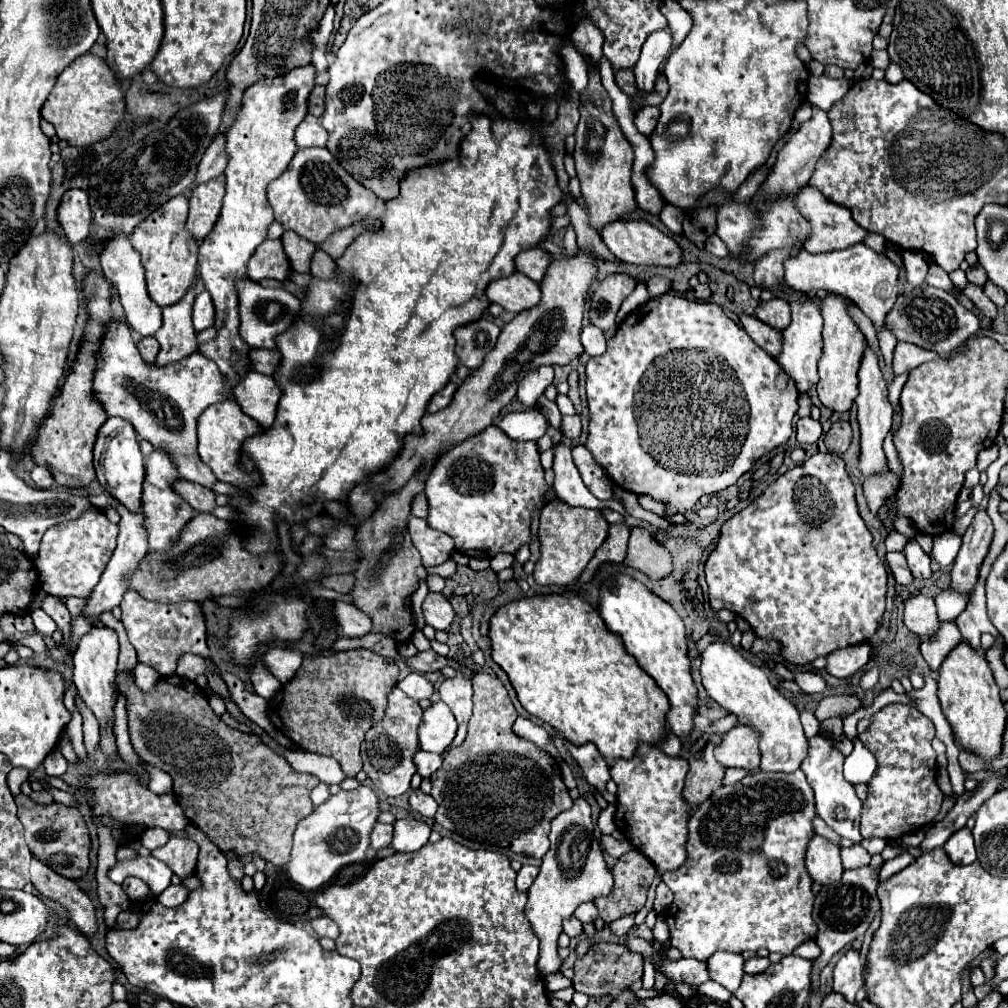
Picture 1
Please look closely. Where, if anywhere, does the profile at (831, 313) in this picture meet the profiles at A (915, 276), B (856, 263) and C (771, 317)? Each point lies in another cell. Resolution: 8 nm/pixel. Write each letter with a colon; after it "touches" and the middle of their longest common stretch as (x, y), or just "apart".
A: apart
B: touches (844, 297)
C: apart

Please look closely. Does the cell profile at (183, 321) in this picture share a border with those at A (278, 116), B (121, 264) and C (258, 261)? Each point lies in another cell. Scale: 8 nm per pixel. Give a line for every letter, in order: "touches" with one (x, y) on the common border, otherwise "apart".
A: touches (196, 341)
B: touches (162, 323)
C: apart

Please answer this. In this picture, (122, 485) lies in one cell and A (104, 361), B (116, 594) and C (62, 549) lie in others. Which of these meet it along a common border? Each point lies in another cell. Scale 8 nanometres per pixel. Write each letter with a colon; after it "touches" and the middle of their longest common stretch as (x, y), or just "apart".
A: touches (127, 421)
B: touches (121, 504)
C: apart

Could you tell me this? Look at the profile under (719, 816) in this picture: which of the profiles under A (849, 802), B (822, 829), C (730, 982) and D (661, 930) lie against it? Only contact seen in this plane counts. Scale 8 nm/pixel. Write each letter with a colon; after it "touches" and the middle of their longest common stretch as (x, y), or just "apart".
A: touches (811, 789)
B: touches (812, 824)
C: touches (724, 951)
D: touches (667, 925)

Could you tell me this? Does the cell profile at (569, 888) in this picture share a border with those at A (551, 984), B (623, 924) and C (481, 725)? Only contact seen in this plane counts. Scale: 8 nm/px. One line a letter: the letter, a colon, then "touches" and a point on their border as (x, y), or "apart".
A: touches (550, 973)
B: apart
C: touches (549, 828)

